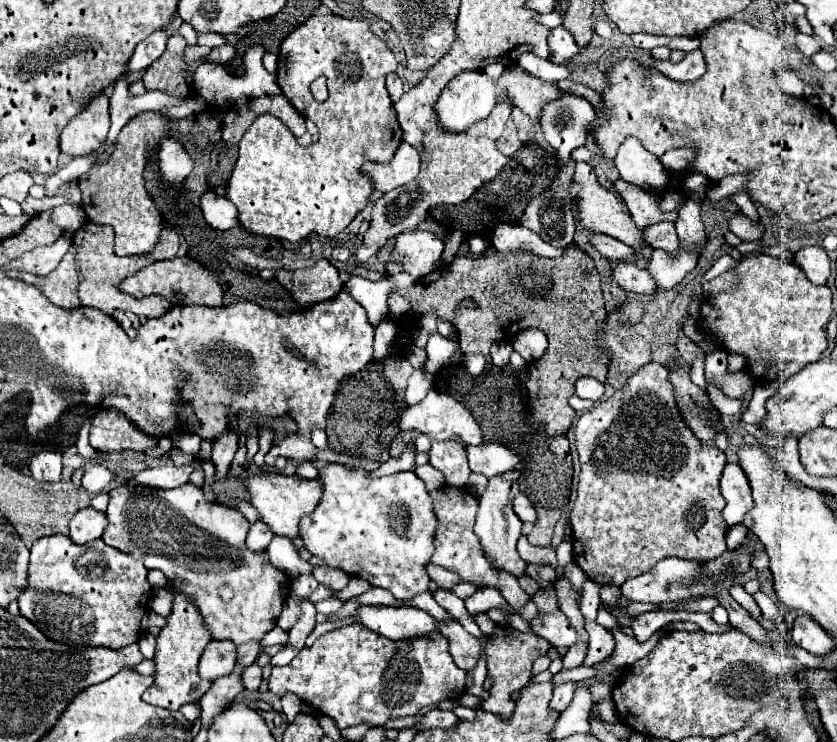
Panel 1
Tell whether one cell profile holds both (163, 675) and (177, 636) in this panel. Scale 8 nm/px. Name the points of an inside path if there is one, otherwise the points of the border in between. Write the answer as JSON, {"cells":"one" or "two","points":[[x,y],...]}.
{"cells":"one","points":[[177,659]]}

